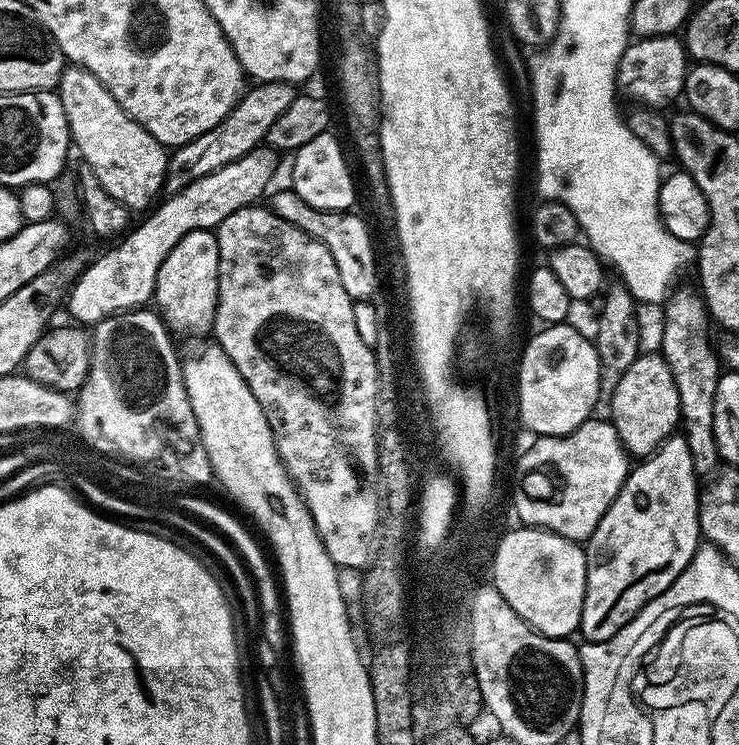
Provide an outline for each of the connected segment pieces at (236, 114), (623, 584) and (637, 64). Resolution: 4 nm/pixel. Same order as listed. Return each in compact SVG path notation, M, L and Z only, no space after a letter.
M266 80L252 87L245 91L239 102L230 110L230 114L226 114L226 118L222 118L222 122L214 126L214 130L206 130L206 134L179 145L169 155L166 177L166 188L167 191L170 190L169 193L178 193L198 182L200 178L206 178L208 174L214 174L216 170L222 170L224 166L238 162L238 158L261 147L267 141L270 126L274 126L274 122L282 118L286 106L290 106L290 102L294 102L298 95L297 85L286 82Z
M680 434L671 435L651 456L637 464L640 465L638 465L637 468L635 465L635 467L629 471L628 481L625 482L622 486L622 490L616 495L616 501L608 508L607 519L609 521L612 520L612 525L608 528L608 557L606 557L601 564L593 563L588 570L588 588L584 591L582 618L580 619L580 626L578 629L579 635L584 635L582 637L585 641L606 640L618 634L627 623L630 623L631 620L642 611L647 603L663 594L672 583L676 582L678 576L686 570L687 564L692 562L696 549L701 547L702 544L702 537L700 535L700 502L702 499L702 492L699 487L696 489L698 473L687 439Z
M679 35L636 38L629 43L620 59L619 87L640 106L668 104L680 100L684 91L684 79L688 77L690 57Z

